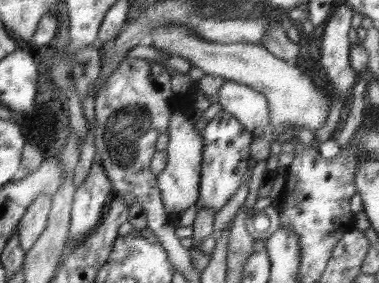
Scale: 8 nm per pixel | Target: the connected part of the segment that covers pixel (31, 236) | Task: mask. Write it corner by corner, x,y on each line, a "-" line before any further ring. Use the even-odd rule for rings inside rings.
40,195
34,203
30,203
30,207
26,207
17,230
18,243
22,251
30,251
40,234
44,232
51,210
51,199
50,195

